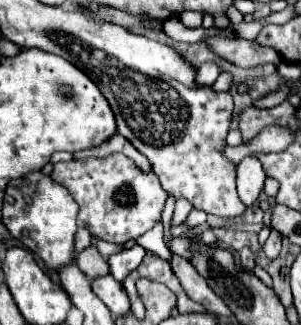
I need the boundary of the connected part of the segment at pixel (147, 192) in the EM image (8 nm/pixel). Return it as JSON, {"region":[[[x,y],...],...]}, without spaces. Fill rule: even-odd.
{"region":[[[121,153],[55,163],[49,177],[55,179],[55,183],[59,181],[77,201],[79,223],[87,225],[93,237],[109,243],[127,243],[153,229],[153,225],[161,219],[167,201],[167,193],[163,191],[157,175],[153,171],[141,171]]]}

